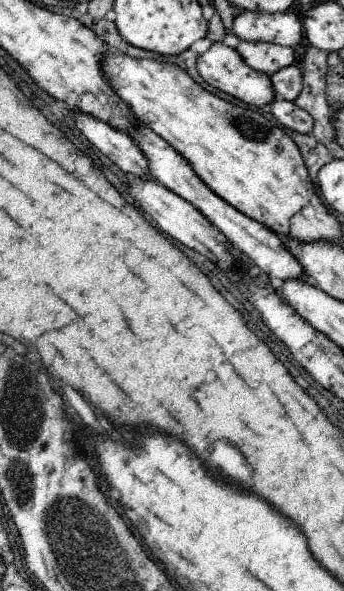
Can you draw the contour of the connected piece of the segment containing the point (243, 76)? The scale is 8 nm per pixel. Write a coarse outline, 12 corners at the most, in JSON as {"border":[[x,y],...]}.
{"border":[[213,43],[199,56],[205,83],[247,105],[273,103],[270,76],[235,48]]}

